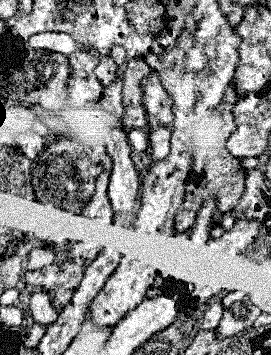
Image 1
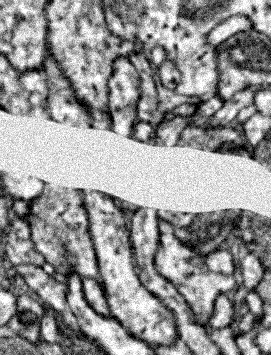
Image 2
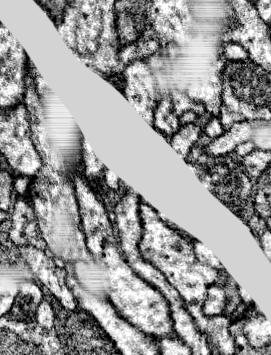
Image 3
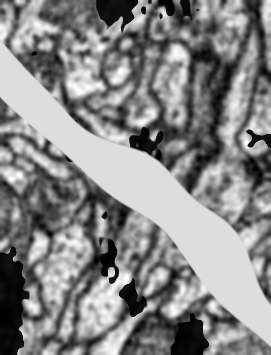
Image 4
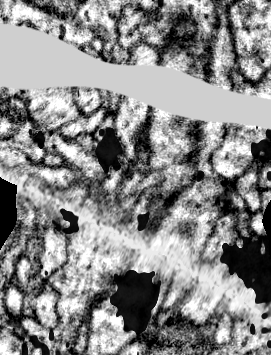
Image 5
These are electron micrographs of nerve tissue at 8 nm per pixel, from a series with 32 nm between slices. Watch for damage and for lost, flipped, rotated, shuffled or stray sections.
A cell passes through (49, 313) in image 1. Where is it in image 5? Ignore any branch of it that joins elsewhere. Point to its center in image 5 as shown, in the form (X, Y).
(45, 309)

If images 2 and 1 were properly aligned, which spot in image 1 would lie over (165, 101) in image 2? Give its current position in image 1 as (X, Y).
(114, 101)

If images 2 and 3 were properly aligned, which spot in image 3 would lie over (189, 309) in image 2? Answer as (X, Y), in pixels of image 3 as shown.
(181, 298)

